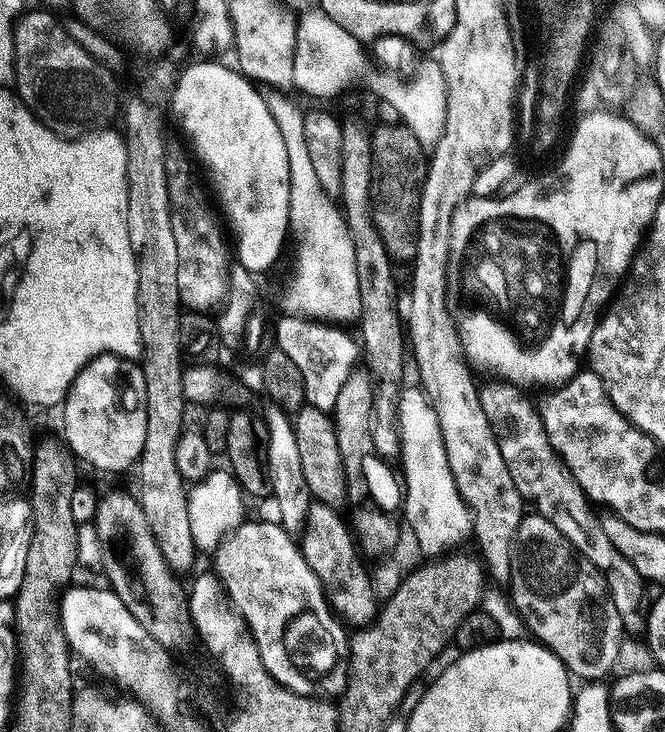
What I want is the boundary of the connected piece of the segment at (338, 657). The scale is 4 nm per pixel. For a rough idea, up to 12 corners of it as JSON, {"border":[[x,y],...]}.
{"border":[[245,519],[214,573],[262,664],[339,698],[349,633],[279,522]]}

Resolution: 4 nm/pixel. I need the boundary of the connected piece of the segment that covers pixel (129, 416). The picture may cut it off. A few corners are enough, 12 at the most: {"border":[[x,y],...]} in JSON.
{"border":[[113,352],[68,389],[81,457],[121,466],[146,438],[146,374]]}

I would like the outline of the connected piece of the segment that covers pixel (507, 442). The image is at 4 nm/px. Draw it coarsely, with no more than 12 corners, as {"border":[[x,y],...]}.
{"border":[[519,387],[479,389],[518,494],[596,567],[630,631],[644,584]]}

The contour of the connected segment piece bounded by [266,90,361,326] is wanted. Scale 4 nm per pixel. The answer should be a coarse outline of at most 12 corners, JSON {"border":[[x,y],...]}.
{"border":[[269,91],[300,249],[290,316],[359,321],[354,243],[306,151],[304,112]]}

